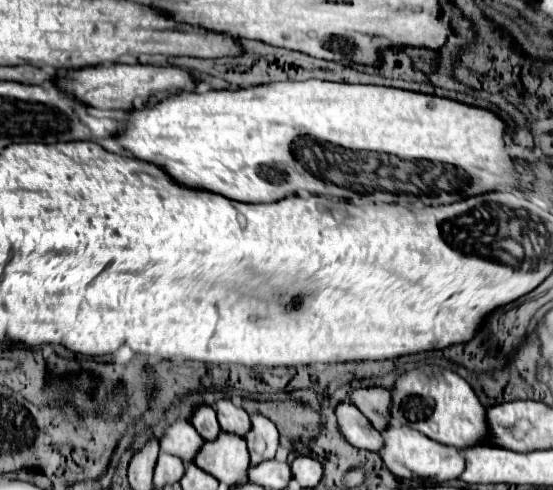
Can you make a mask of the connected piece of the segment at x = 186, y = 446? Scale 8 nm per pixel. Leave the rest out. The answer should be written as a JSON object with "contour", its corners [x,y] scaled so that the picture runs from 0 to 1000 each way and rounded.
{"contour":[[[324,857],[320,865],[313,865],[302,878],[302,886],[291,894],[291,918],[327,935],[335,951],[353,939],[367,906],[371,898],[363,898],[360,882],[335,857]]]}

